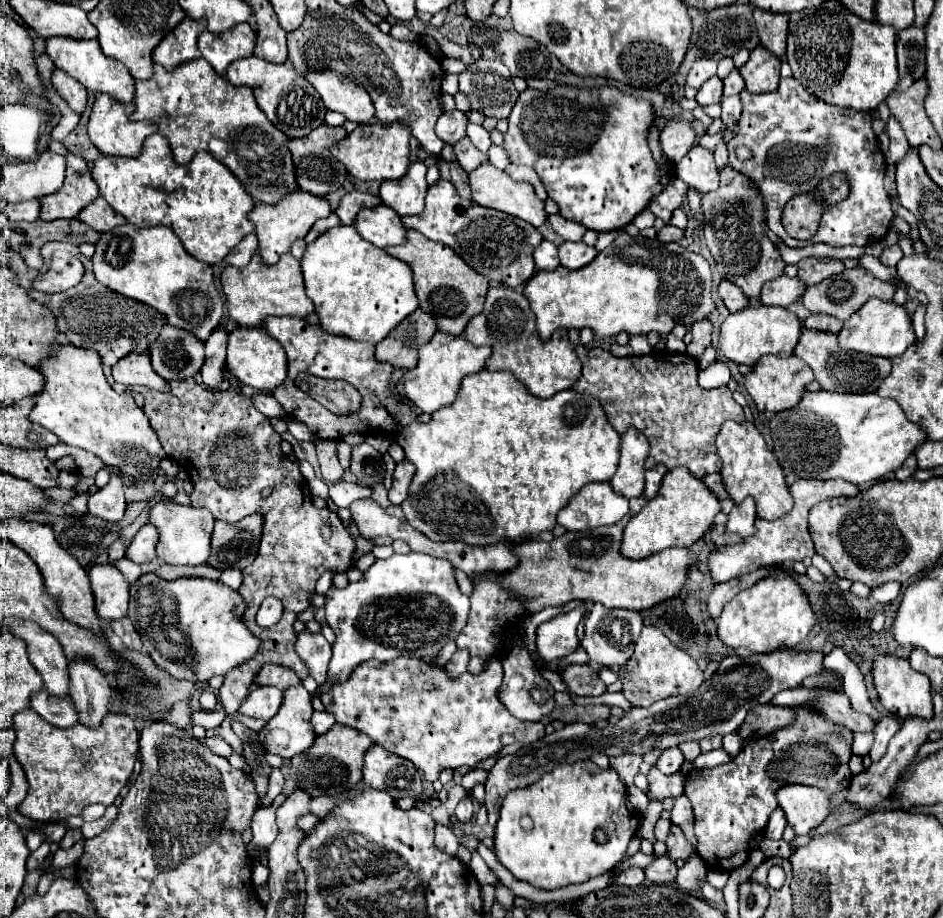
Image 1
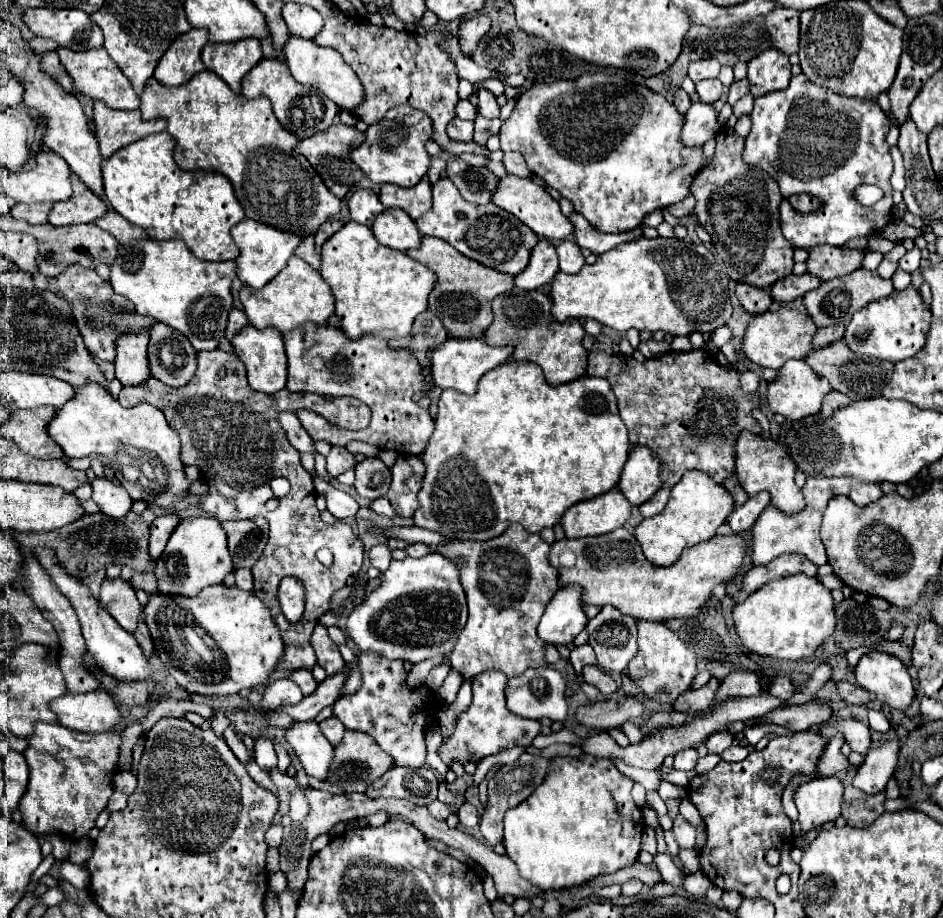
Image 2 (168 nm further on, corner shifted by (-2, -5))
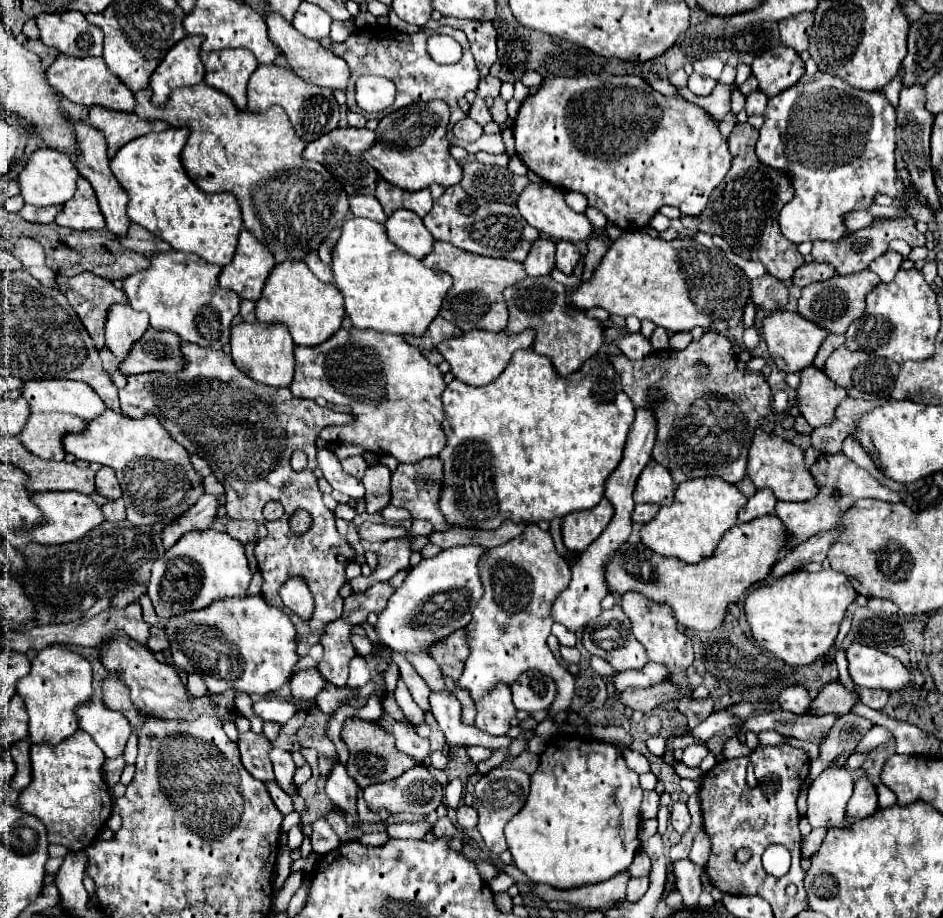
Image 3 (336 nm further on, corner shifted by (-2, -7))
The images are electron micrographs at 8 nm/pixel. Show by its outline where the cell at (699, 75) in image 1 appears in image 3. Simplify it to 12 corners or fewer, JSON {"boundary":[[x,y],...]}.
{"boundary":[[720,58],[694,62],[694,72],[718,80],[724,62]]}

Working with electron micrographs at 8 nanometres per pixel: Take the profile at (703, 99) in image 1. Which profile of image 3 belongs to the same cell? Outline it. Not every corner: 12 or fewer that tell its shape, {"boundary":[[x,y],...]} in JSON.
{"boundary":[[700,74],[688,78],[688,88],[696,96],[710,94],[716,80]]}

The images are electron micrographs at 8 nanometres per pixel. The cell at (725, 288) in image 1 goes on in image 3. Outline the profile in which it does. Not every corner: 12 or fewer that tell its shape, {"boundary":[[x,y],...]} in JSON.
{"boundary":[[776,278],[750,280],[750,300],[766,312],[786,306],[788,290]]}

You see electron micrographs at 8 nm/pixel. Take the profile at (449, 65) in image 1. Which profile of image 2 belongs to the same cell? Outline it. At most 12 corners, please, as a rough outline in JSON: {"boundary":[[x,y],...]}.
{"boundary":[[496,79],[473,84],[475,91],[484,88],[499,96],[504,85]]}

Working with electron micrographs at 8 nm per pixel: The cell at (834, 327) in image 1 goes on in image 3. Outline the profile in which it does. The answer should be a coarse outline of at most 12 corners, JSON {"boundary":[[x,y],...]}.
{"boundary":[[828,334],[822,342],[814,366],[822,368],[838,346],[844,344],[844,336]]}

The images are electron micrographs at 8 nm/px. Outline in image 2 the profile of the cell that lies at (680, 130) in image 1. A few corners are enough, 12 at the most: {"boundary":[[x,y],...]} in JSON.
{"boundary":[[692,102],[684,144],[702,146],[720,130],[714,104]]}

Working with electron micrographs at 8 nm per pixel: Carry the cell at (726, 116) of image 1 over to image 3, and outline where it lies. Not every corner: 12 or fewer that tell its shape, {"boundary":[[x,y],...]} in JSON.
{"boundary":[[760,90],[748,94],[744,110],[748,116],[764,112],[766,98]]}

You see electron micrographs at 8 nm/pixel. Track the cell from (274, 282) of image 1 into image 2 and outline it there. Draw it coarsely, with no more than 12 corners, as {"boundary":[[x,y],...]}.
{"boundary":[[298,256],[240,300],[254,328],[282,334],[334,314],[332,290]]}

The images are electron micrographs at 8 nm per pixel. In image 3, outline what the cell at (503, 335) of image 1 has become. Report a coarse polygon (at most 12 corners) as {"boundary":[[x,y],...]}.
{"boundary":[[552,276],[504,290],[506,332],[560,376],[602,346],[602,322],[576,310]]}

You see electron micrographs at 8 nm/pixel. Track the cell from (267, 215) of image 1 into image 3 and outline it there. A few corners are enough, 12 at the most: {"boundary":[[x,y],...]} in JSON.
{"boundary":[[248,230],[234,260],[222,288],[258,300],[276,260]]}

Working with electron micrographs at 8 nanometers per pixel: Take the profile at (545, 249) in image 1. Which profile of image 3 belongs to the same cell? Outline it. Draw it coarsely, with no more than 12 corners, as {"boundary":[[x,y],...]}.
{"boundary":[[538,238],[524,260],[532,278],[554,270],[554,242]]}

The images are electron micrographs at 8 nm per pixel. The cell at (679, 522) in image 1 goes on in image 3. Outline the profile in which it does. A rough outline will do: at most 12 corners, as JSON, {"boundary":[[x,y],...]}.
{"boundary":[[686,480],[642,524],[642,544],[696,564],[736,524],[746,496]]}

